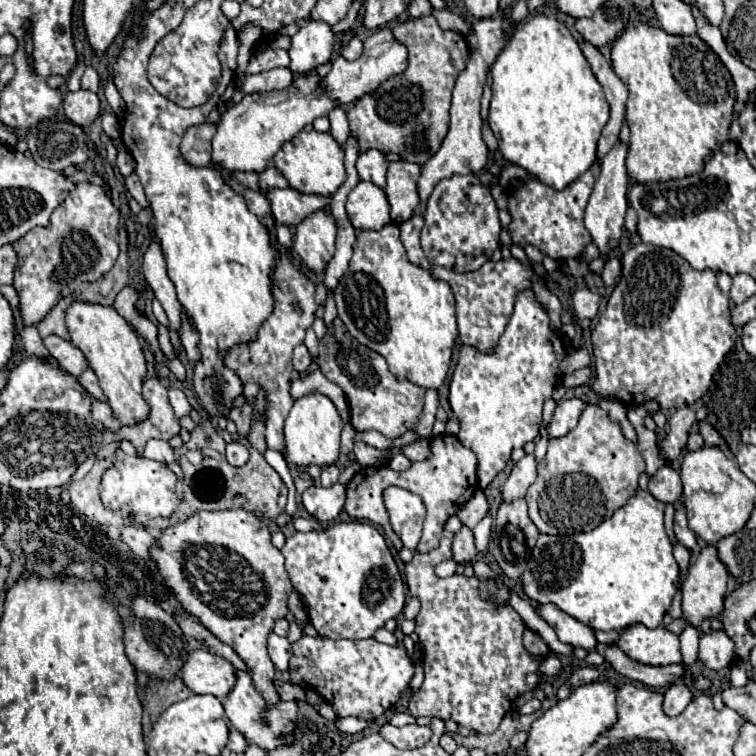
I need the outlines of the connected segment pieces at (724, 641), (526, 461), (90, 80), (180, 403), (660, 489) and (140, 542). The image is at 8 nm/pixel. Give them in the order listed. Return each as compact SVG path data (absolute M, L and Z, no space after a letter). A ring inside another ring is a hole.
M709 629L701 633L699 643L699 659L709 669L729 667L735 659L735 643L725 633L725 629Z
M525 455L513 465L513 471L503 485L503 499L519 499L525 497L527 487L537 479L537 461L533 455Z
M87 67L87 71L83 73L81 87L89 89L89 91L97 91L99 89L99 75L97 75L97 71L93 67Z
M179 389L169 391L169 401L171 401L171 407L173 407L173 411L175 411L177 417L183 417L183 415L191 413L191 403L185 397L183 391L179 391Z
M663 465L649 481L649 493L659 499L661 503L677 503L683 495L683 485L681 485L681 479L679 479L679 473L669 467L669 465Z
M127 525L123 529L121 539L123 539L123 543L127 543L133 549L133 553L137 553L139 557L145 557L145 559L151 559L149 549L157 547L157 539L151 533L147 533L143 527L137 527L137 525Z

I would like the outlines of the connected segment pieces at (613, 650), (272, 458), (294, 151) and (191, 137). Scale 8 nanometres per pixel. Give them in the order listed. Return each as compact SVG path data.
M597 643L597 653L605 657L605 661L611 663L615 671L621 675L641 681L647 687L667 687L675 683L675 679L683 679L685 669L681 665L643 665L633 659L629 659L617 645L605 645Z
M265 451L265 457L267 457L267 461L269 461L269 465L281 475L281 479L287 483L287 487L291 489L291 493L293 493L293 477L291 477L291 473L289 473L289 467L287 467L287 463L285 463L285 459L277 453L277 451Z
M299 131L291 141L287 141L279 153L273 157L273 165L285 175L291 187L301 193L315 193L315 195L333 195L335 189L345 181L345 167L343 167L345 151L337 143L331 133L319 131Z
M215 123L193 125L185 131L181 141L181 153L187 159L187 163L195 167L211 165L211 139L215 131L217 131Z

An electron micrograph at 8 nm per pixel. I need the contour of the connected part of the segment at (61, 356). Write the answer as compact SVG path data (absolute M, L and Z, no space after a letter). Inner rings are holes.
M49 335L45 339L45 347L49 349L51 357L55 361L59 361L59 365L65 371L71 371L71 375L75 375L75 377L81 375L89 367L85 355L81 353L81 349L77 349L69 339L63 339L63 337L57 337L57 335Z

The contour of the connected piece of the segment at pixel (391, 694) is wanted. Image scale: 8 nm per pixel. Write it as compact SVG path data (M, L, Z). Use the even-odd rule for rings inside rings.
M303 635L293 643L289 673L295 683L311 687L329 701L337 717L353 715L359 719L371 719L377 711L385 711L399 701L401 693L409 687L415 665L401 643L385 645L375 639L331 641Z

